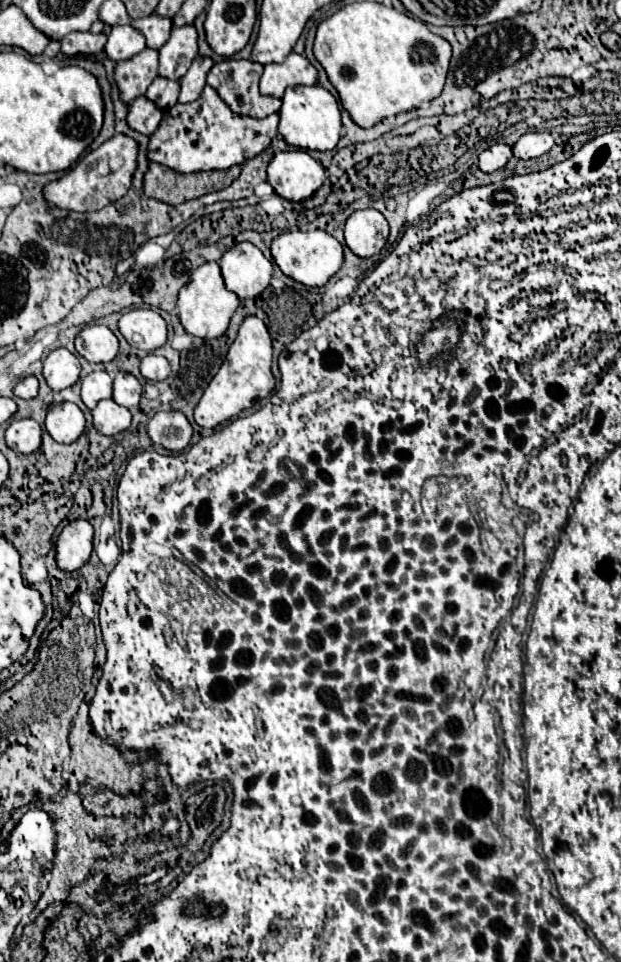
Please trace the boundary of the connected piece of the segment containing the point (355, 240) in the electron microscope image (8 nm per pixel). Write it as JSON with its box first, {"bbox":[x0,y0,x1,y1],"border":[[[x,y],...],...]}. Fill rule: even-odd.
{"bbox":[345,209,389,257],"border":[[[375,209],[355,211],[345,223],[345,241],[359,257],[377,255],[389,237],[387,219]]]}

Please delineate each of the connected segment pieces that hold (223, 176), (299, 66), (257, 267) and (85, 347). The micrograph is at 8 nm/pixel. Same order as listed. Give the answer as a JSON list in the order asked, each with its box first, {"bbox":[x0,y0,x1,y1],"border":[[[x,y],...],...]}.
[{"bbox":[143,163,241,205],"border":[[[149,163],[143,177],[143,191],[147,197],[163,201],[167,205],[181,205],[189,199],[197,199],[211,191],[229,187],[241,169],[239,165],[227,171],[205,171],[205,173],[177,173],[165,165]]]},{"bbox":[259,53,317,97],"border":[[[289,53],[283,63],[265,67],[265,73],[259,81],[259,91],[261,95],[283,97],[285,87],[315,85],[315,83],[317,83],[317,71],[307,61],[307,57],[299,53]]]},{"bbox":[221,243,271,299],"border":[[[239,243],[235,245],[233,249],[229,249],[221,261],[221,273],[223,273],[223,279],[225,279],[225,287],[233,293],[239,295],[239,299],[253,299],[253,297],[259,297],[265,287],[269,285],[271,281],[271,263],[269,259],[265,259],[265,255],[253,245],[253,243]]]},{"bbox":[75,325,119,363],"border":[[[91,325],[77,335],[75,349],[91,363],[109,363],[119,353],[119,341],[109,327]]]}]

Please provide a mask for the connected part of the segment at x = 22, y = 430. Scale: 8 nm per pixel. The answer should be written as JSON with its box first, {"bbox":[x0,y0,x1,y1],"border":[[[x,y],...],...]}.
{"bbox":[5,419,41,453],"border":[[[19,419],[5,431],[7,447],[15,453],[35,453],[41,447],[41,427],[33,419]]]}

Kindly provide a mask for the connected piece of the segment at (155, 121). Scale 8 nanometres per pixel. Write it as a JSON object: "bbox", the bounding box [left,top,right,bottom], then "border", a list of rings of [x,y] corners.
{"bbox":[127,97,163,135],"border":[[[141,97],[141,99],[135,99],[133,103],[129,103],[127,125],[133,131],[139,131],[143,135],[151,135],[159,127],[161,117],[163,117],[163,111],[159,111],[155,107],[155,103],[151,103],[147,97]]]}

